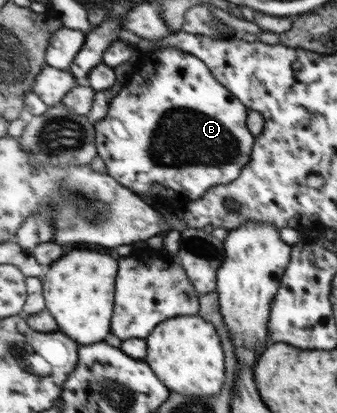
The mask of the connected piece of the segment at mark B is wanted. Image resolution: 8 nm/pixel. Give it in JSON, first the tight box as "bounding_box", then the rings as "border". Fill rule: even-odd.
{"bounding_box":[94,48,256,200],"border":[[[159,48],[149,54],[149,62],[111,98],[105,118],[94,123],[96,150],[106,164],[107,174],[139,196],[157,192],[157,196],[169,198],[169,188],[173,188],[173,198],[181,190],[183,198],[198,200],[211,188],[229,185],[251,161],[256,138],[247,128],[247,105],[215,79],[202,60],[183,49]]]}

